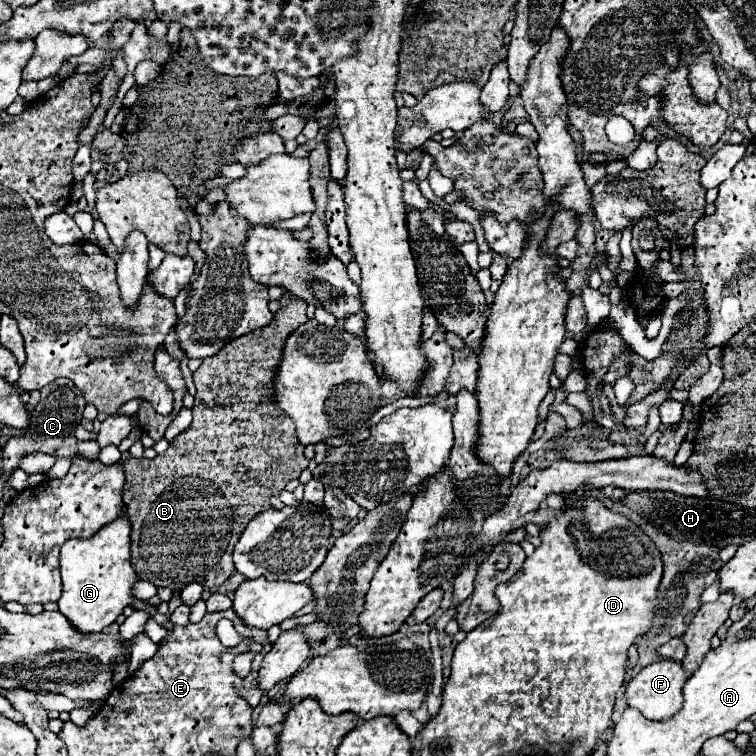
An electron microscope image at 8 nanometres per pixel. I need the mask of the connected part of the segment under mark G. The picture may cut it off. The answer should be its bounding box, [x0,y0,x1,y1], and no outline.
[57,516,137,634]

